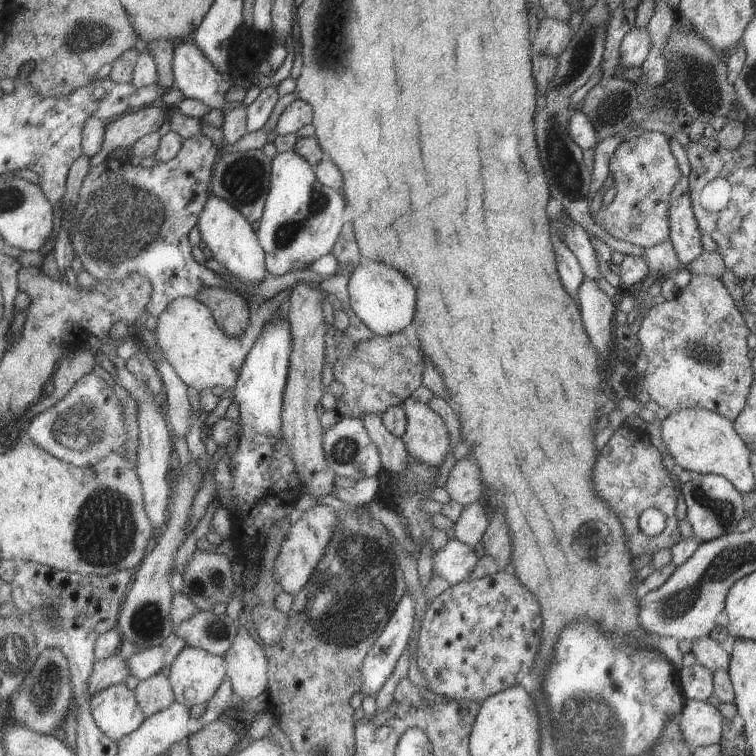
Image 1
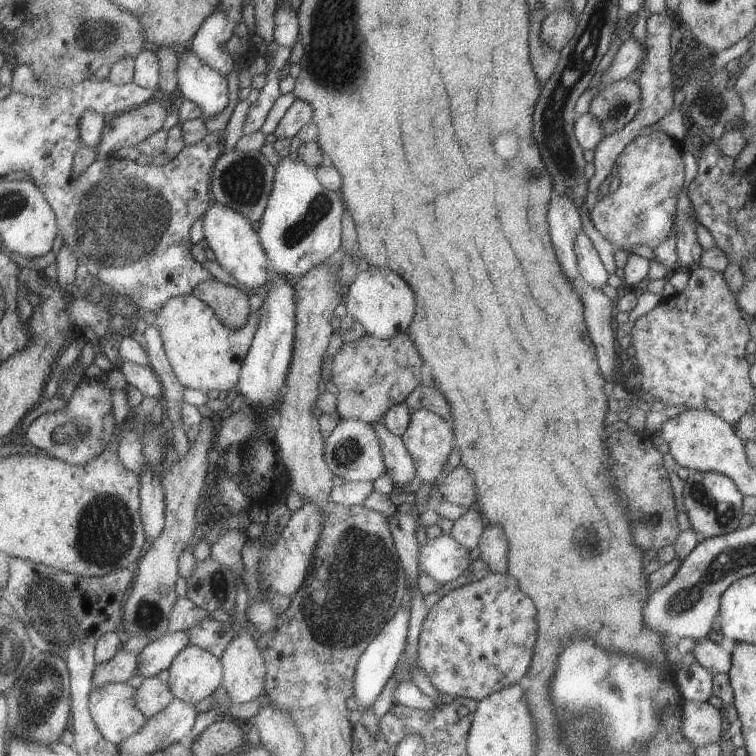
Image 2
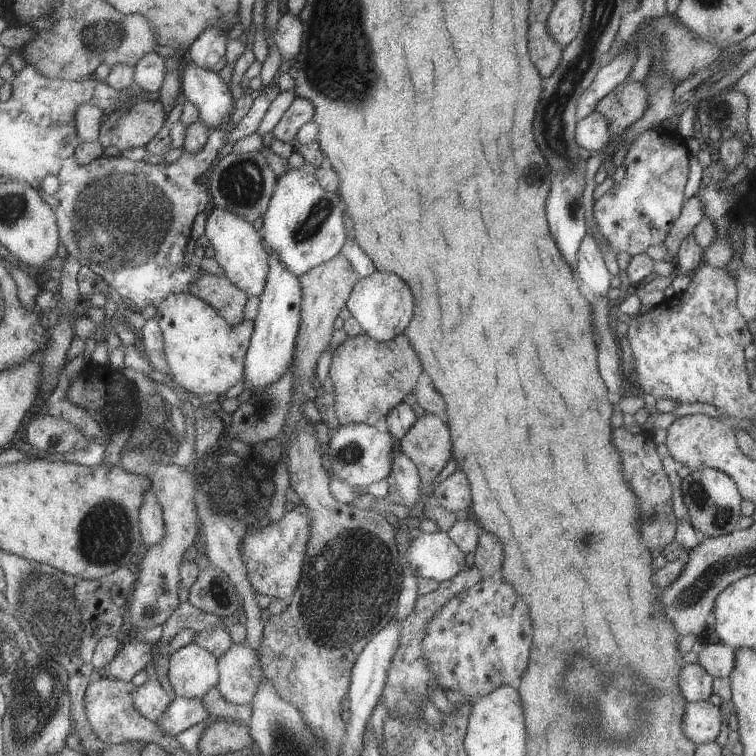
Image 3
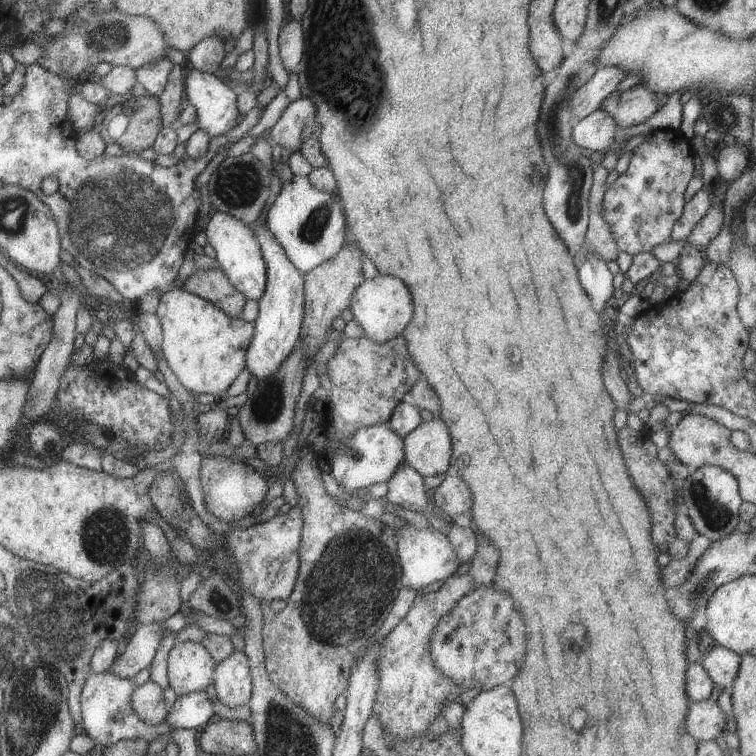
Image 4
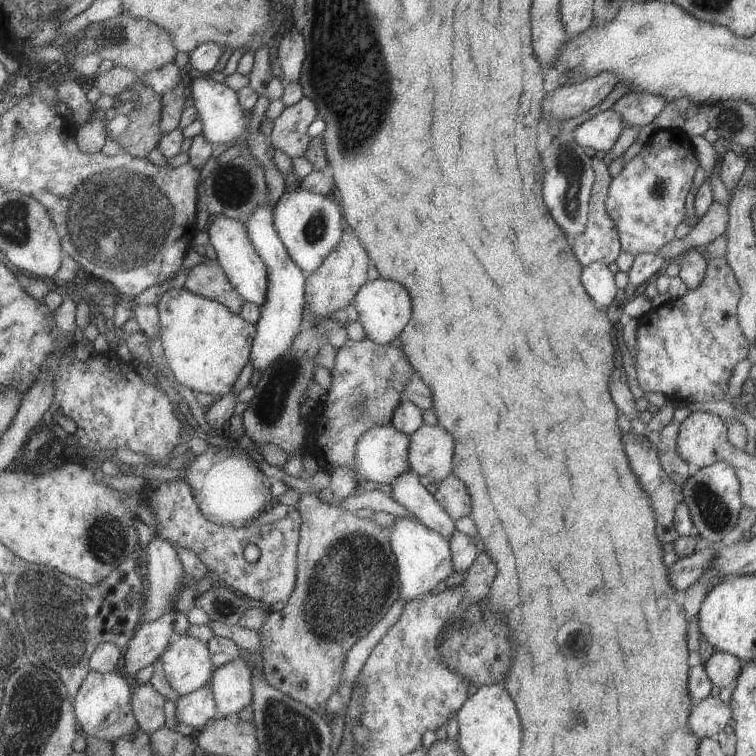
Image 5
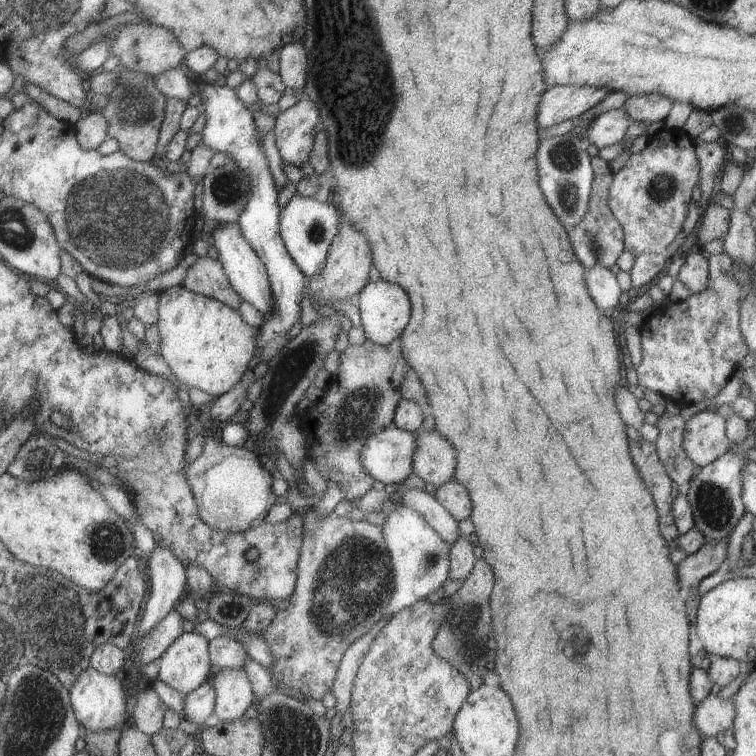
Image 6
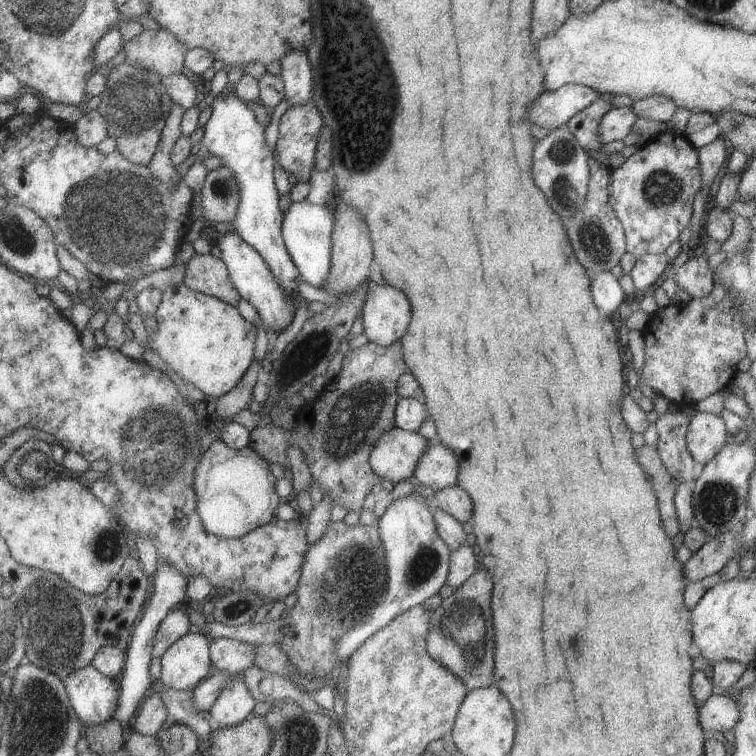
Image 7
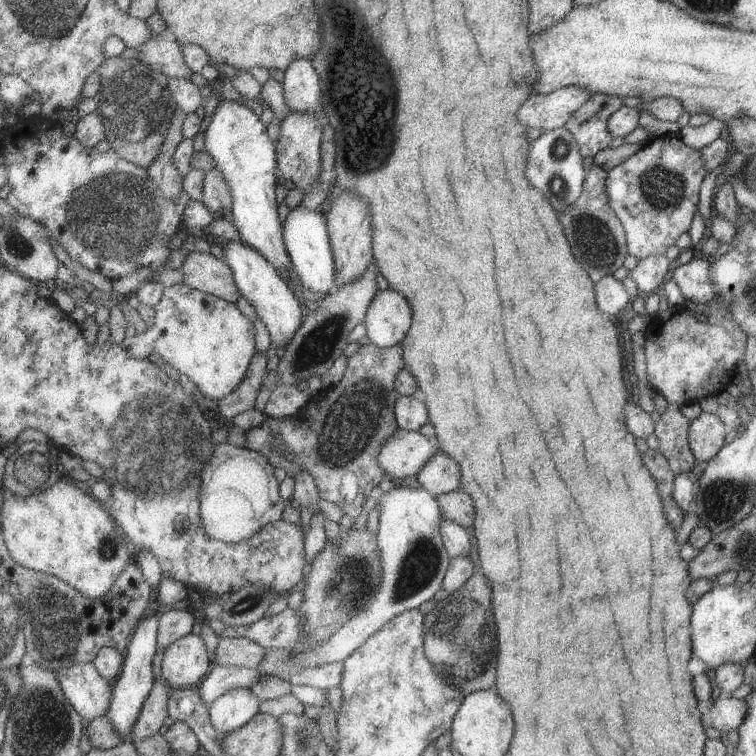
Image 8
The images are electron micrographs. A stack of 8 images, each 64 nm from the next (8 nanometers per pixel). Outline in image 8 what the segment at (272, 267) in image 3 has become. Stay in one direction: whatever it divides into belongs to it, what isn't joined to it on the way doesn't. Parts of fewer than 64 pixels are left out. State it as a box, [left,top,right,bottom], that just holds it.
[204,100,292,278]

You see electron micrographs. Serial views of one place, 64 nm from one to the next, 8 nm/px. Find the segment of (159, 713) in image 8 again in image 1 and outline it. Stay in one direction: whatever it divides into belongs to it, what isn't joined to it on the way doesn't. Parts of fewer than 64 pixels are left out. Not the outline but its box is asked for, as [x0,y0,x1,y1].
[134,673,175,717]

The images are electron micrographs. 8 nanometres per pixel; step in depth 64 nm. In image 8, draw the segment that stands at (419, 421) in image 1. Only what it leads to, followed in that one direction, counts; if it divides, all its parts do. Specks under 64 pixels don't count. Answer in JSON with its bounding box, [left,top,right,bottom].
[416,449,460,497]

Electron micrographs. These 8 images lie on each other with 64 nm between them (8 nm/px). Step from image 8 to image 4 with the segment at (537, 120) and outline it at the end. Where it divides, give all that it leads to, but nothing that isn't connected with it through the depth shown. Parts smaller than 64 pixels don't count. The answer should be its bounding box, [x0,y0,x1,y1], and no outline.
[568,66,626,120]

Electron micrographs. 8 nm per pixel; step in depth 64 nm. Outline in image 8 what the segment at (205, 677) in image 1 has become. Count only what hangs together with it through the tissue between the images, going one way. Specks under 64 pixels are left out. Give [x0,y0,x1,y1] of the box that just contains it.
[161,633,213,689]

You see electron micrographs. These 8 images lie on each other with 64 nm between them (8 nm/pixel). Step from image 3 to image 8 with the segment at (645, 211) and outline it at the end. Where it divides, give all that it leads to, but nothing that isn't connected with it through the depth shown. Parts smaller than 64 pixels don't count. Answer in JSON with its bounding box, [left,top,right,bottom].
[606,133,708,260]

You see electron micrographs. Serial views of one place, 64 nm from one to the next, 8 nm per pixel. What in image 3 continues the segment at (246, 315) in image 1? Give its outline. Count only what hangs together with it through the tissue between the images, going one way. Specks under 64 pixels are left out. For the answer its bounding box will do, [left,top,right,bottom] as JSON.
[189,273,247,324]

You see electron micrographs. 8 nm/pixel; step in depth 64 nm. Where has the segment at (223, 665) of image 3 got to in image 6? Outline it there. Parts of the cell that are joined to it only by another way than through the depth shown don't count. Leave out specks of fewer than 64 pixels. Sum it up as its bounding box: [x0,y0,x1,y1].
[210,668,256,722]

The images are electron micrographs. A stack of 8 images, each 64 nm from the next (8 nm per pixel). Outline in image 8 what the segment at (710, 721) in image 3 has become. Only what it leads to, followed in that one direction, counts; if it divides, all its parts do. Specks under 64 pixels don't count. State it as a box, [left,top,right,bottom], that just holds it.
[712,696,746,732]

